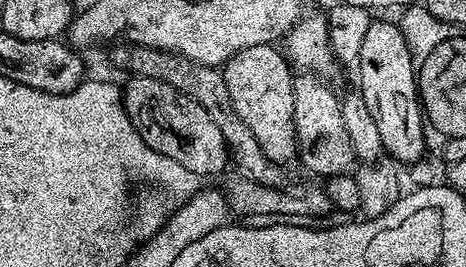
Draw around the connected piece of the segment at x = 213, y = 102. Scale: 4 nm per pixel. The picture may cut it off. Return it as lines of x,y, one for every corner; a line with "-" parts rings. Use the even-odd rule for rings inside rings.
118,43
111,49
114,49
110,53
111,59
120,68
127,69
127,74
136,77
147,77
148,79
160,79
160,83
168,83
172,87
176,87
181,93
196,99
196,103
200,103
207,109
212,117
216,119
218,126
225,135
229,148
233,150
233,160
235,157
238,160
239,167
246,172
243,174
249,175
253,180
263,183
274,183
279,180
277,178
278,173
274,170
277,168
264,155
260,143
254,138
252,131
244,123
244,119
234,110
234,104
228,95
226,78
221,68
198,63
190,57
181,57
179,53
169,53
163,49
153,49
147,45

